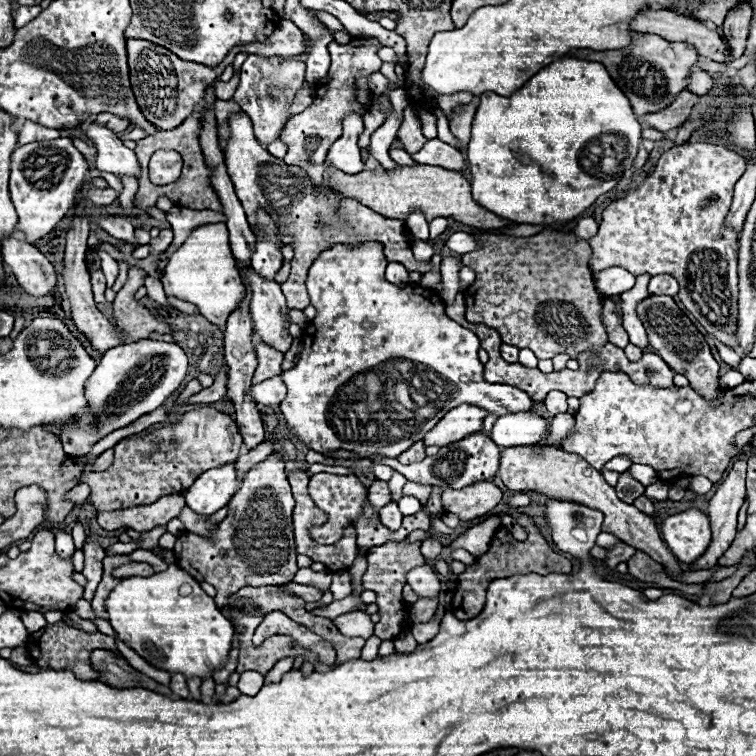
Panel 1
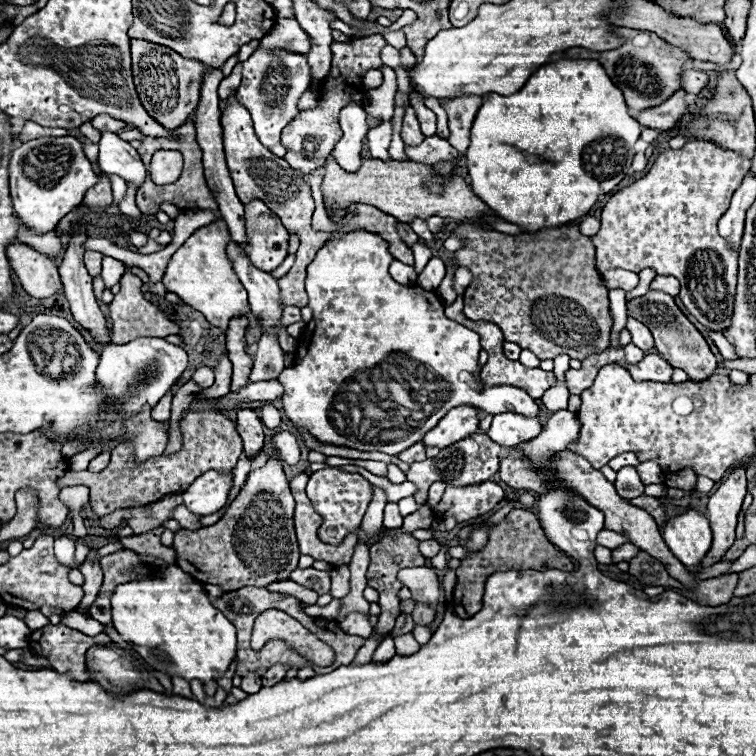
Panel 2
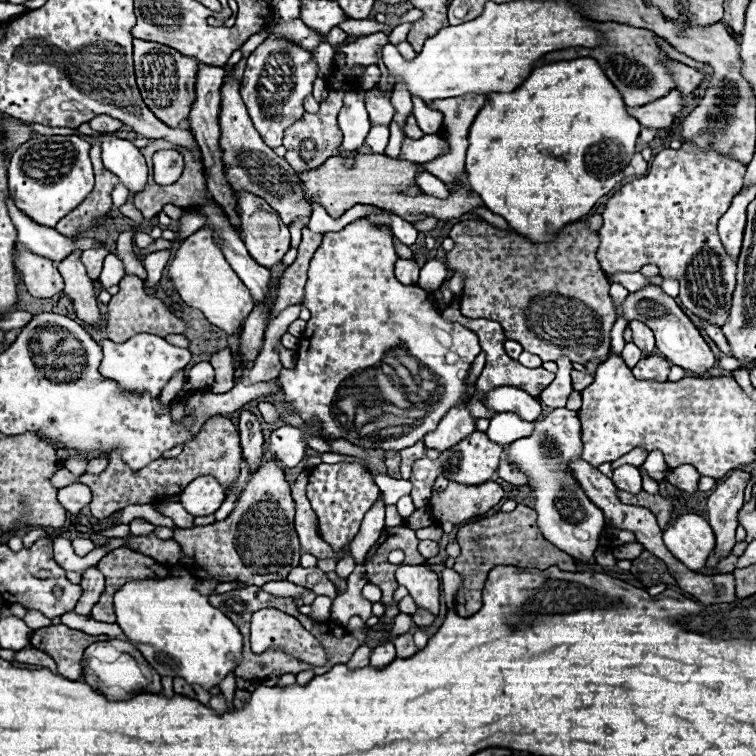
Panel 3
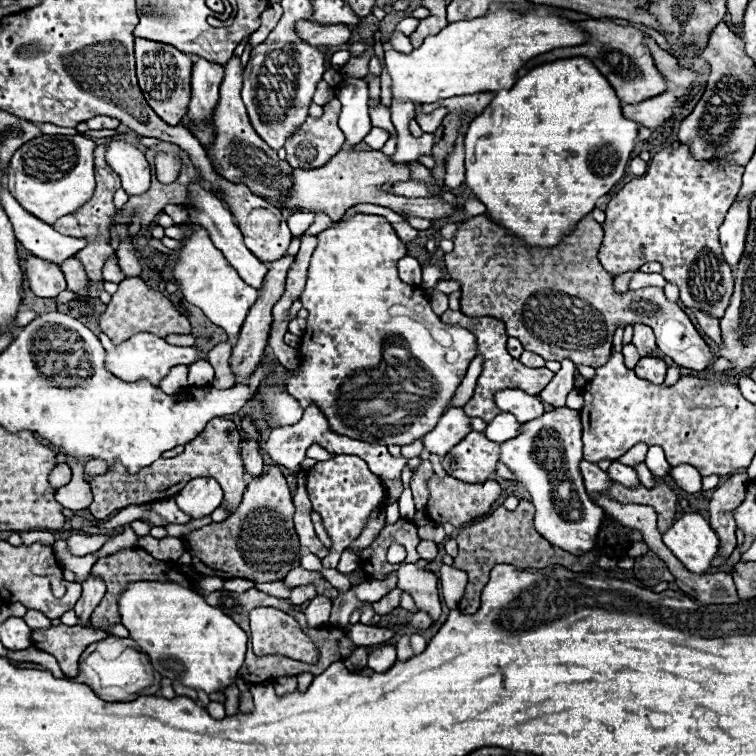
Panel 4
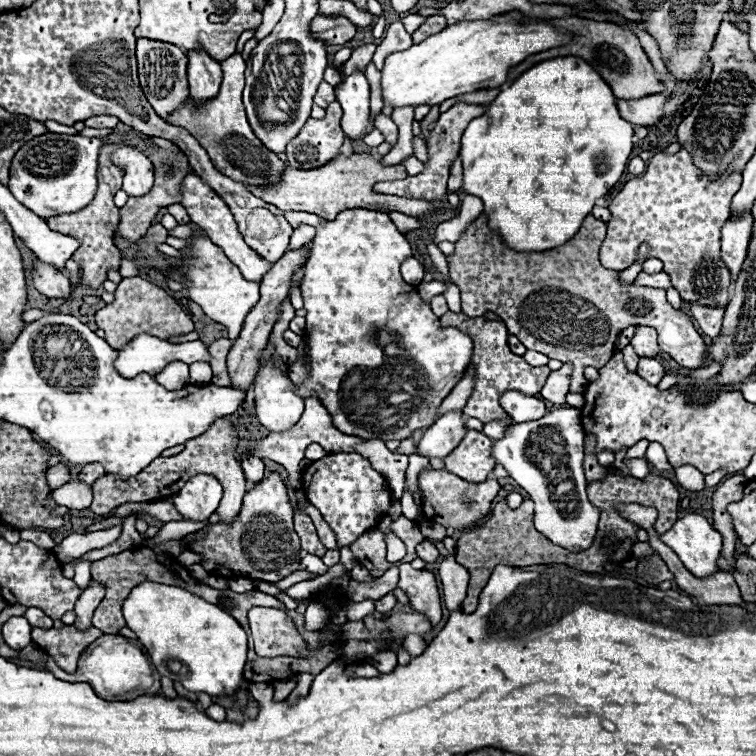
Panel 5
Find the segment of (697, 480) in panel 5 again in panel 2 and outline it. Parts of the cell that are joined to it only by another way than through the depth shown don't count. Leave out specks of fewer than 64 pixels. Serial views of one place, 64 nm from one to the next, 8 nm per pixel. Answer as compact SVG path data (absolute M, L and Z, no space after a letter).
M682 468L678 472L672 472L670 476L666 476L668 482L664 482L668 488L680 488L680 490L694 490L696 484L696 474L692 468Z

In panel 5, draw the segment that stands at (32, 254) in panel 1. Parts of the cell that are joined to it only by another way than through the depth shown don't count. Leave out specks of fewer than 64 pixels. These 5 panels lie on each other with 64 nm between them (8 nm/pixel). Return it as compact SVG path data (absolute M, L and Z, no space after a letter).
M38 262L32 276L34 276L34 286L36 286L36 290L40 290L40 294L44 294L48 298L60 298L60 300L70 298L72 284L70 284L68 276L64 276L54 266Z

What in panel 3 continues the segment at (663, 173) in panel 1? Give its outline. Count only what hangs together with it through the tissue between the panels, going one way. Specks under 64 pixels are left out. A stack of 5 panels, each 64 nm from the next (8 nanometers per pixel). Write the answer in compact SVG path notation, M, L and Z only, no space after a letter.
M684 142L682 148L664 148L656 154L648 172L616 192L604 210L604 224L600 228L600 248L598 262L606 274L616 272L638 272L644 264L656 264L660 276L674 278L680 282L680 302L692 310L696 316L708 320L710 324L722 326L728 318L732 304L732 292L736 282L736 262L728 258L718 238L716 224L720 216L728 210L732 196L740 192L746 166L734 158L726 158L714 150L698 150L694 144Z

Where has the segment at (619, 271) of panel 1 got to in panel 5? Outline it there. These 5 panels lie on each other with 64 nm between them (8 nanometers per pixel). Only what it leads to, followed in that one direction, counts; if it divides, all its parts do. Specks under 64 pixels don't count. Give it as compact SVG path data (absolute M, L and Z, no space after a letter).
M640 272L638 278L636 278L636 284L644 284L644 286L652 286L652 288L664 288L664 290L672 286L670 276L666 272L658 272L658 274Z

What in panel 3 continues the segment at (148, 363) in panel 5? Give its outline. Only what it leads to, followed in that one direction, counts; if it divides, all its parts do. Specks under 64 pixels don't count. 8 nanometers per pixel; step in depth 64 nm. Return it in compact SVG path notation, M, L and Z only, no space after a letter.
M136 334L130 340L116 344L108 338L102 340L104 358L100 364L100 372L106 378L116 380L126 390L138 390L138 392L150 392L152 396L160 396L164 384L182 368L188 366L192 352L188 348L178 348L168 344L164 338L154 334Z

